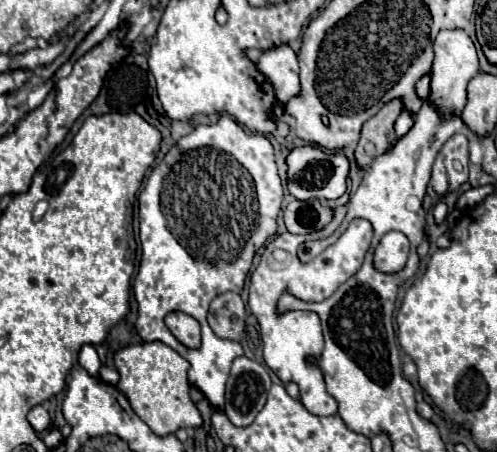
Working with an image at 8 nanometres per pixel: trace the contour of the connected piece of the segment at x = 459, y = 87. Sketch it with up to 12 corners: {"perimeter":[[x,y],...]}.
{"perimeter":[[463,30],[433,42],[431,94],[441,116],[461,114],[467,84],[479,72]]}

